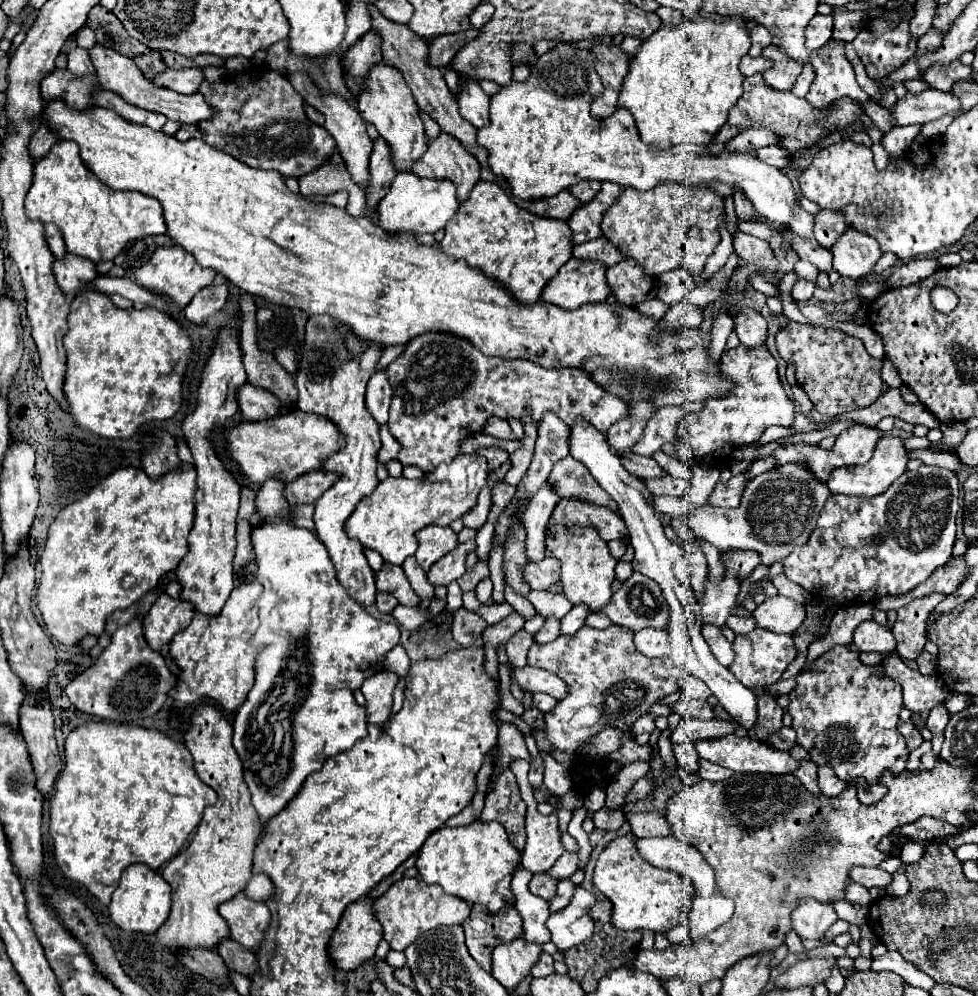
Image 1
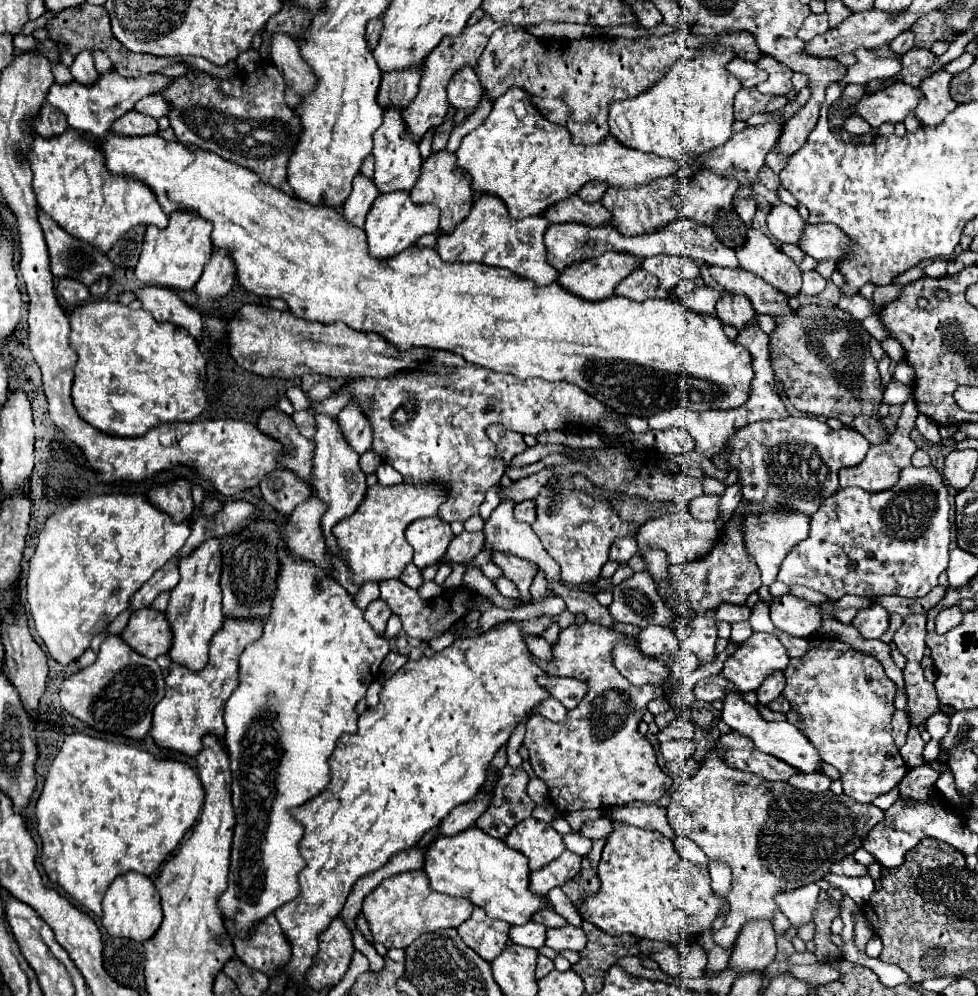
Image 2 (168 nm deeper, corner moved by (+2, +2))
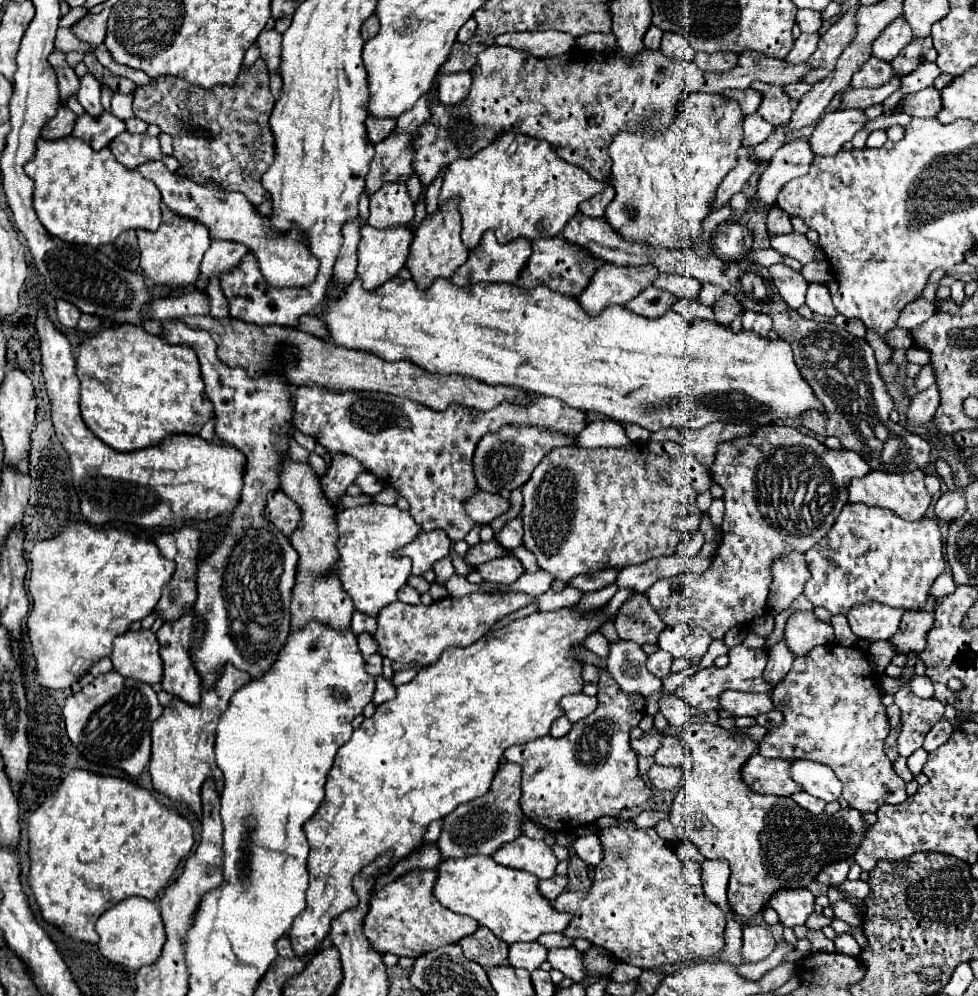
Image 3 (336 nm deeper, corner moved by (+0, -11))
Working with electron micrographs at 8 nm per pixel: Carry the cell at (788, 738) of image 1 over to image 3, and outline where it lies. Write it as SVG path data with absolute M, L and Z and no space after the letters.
M794 761L792 763L792 777L798 781L806 793L830 803L840 799L842 783L840 779L828 769L828 765L812 763L812 761Z

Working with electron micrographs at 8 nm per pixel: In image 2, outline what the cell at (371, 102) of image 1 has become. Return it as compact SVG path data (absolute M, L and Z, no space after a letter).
M396 106L384 108L382 126L374 132L374 158L376 158L374 182L380 192L394 192L394 190L410 192L412 190L412 184L416 184L416 180L420 176L422 156L420 156L416 138L408 130L402 108L396 108Z

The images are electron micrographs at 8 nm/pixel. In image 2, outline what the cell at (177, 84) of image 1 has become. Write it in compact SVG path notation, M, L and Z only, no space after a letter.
M110 70L106 74L100 74L94 84L80 84L76 80L70 82L70 84L54 82L46 100L66 114L70 128L84 130L84 132L90 132L94 136L102 136L104 130L110 128L112 120L116 120L118 116L132 110L134 104L138 100L142 100L144 96L166 90L172 82L174 82L172 76L164 76L160 72L148 74L144 78L124 78L124 76L116 74L114 70Z

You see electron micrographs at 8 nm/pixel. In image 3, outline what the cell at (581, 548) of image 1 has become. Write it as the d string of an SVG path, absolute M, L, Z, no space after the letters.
M638 443L608 449L558 447L540 461L528 483L522 485L522 497L524 547L534 553L540 569L564 583L580 573L594 573L606 568L622 569L646 563L654 557L674 555L678 541L696 531L702 519L702 511L696 505L696 491L678 475L674 459L668 455L656 455L646 445Z

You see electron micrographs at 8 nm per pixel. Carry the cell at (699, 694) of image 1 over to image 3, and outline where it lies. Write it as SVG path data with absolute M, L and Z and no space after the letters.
M726 691L720 697L722 709L734 715L750 715L758 717L774 709L770 693L744 693L744 691Z

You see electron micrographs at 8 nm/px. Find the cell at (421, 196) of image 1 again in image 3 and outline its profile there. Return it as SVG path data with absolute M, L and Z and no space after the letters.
M364 225L360 231L360 243L358 243L358 265L356 273L362 281L362 287L366 291L378 289L388 279L396 277L396 273L406 265L406 259L410 255L410 243L412 233L410 229L370 229L370 225Z

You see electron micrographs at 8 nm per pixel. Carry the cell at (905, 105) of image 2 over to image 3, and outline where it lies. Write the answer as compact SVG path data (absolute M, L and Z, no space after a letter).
M858 109L824 113L814 125L812 135L808 137L808 145L814 155L836 155L846 141L852 141L854 133L860 131L864 123L866 115Z

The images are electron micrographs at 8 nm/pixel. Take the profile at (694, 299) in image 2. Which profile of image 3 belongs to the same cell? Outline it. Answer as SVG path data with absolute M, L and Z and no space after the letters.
M706 283L702 285L702 291L700 291L700 303L706 305L706 307L712 307L714 301L718 301L718 297L722 297L726 291L720 287L720 285L712 285L712 283Z

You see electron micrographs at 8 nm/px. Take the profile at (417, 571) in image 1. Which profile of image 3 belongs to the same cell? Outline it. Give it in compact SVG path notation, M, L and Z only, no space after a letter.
M408 583L398 591L398 601L402 601L402 603L410 603L410 605L416 605L416 603L420 603L420 593L414 589L414 587L410 587Z

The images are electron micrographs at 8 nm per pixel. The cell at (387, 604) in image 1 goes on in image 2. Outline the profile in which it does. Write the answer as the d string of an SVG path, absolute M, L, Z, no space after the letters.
M382 598L374 600L374 602L366 608L366 612L364 612L364 618L368 620L368 624L372 624L372 628L374 628L376 632L384 632L384 630L386 630L386 622L388 622L390 616L392 616L392 610L388 608L388 604L386 604Z

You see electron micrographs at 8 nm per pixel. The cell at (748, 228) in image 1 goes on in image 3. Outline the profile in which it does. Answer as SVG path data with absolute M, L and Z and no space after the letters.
M738 193L731 198L730 205L732 207L732 212L740 215L746 212L747 208L749 208L749 201L742 193Z

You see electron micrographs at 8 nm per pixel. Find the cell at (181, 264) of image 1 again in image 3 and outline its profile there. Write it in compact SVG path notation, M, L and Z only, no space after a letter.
M162 205L160 227L156 231L136 229L136 235L138 235L138 247L140 247L140 267L146 279L154 281L156 285L166 285L170 289L188 287L198 281L200 277L198 269L202 263L202 257L210 247L210 233L206 225L188 217L180 217L178 213Z

